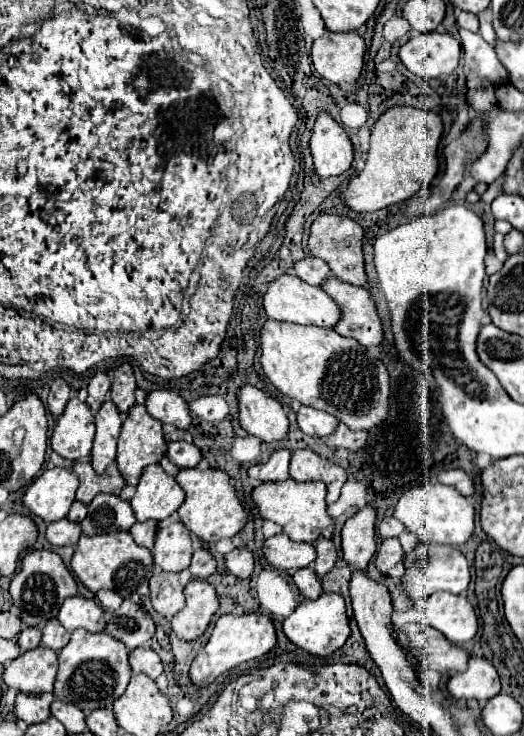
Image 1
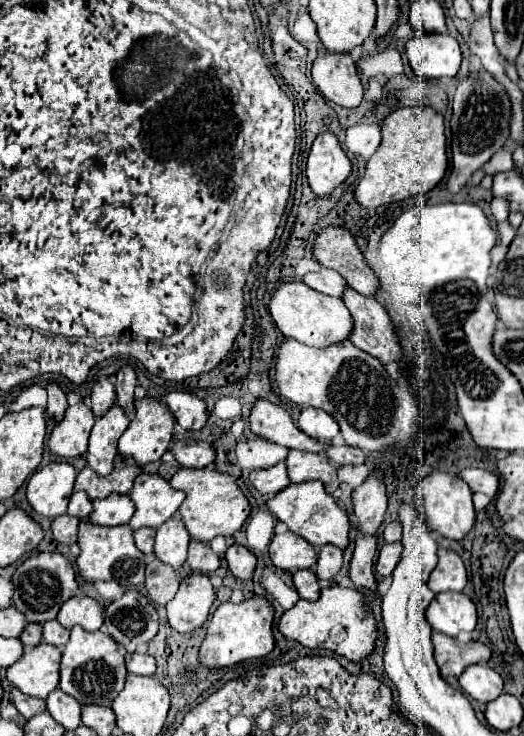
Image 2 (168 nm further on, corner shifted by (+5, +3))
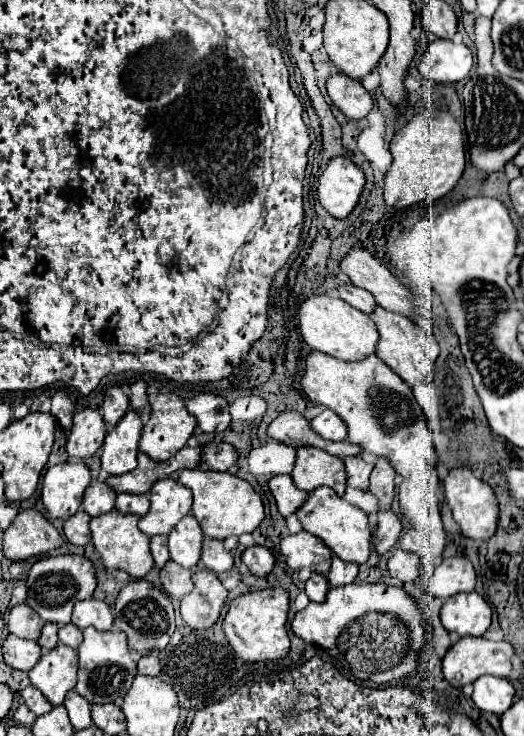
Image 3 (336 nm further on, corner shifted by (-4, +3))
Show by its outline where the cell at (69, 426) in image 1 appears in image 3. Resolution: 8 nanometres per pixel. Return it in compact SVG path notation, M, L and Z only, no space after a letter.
M84 408L74 414L74 426L68 436L66 452L72 458L88 458L96 454L106 436L106 426L98 410Z

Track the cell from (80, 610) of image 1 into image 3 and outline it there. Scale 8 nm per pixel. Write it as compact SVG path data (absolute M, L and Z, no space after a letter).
M88 598L78 604L74 604L72 612L72 624L76 624L80 630L94 626L96 630L110 630L112 628L112 612L106 602Z

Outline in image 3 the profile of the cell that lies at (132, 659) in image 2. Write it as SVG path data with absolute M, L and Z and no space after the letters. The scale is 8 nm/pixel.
M154 654L142 656L138 660L138 672L140 674L148 674L148 676L158 676L160 674L160 660L158 660L158 656L154 656Z

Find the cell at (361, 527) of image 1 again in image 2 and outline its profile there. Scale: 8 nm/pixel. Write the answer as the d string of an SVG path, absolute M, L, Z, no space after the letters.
M369 474L365 482L353 490L353 506L355 516L359 518L359 528L365 534L375 534L387 512L385 484L375 474Z

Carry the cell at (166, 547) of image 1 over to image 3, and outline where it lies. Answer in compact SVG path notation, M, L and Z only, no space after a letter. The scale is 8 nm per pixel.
M184 516L176 528L168 536L168 550L170 558L184 566L192 568L200 560L200 548L202 548L202 530L194 516Z

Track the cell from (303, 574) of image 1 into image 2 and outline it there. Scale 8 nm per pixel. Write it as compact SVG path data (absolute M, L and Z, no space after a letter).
M297 570L293 574L293 586L305 600L317 600L319 598L319 580L313 570Z

